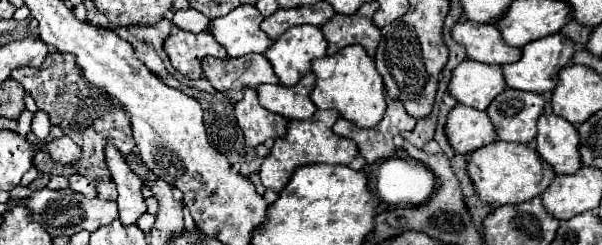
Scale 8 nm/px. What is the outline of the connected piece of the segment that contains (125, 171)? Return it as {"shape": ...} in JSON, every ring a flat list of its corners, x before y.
{"shape":[[111,141,105,143,105,159,107,167,111,171,111,179,117,185,119,197,119,219,123,225,131,225,139,219,139,215,145,213,145,203,141,195,141,185,143,181,139,179,137,173,131,171,131,167,125,161,125,155,113,147]]}

